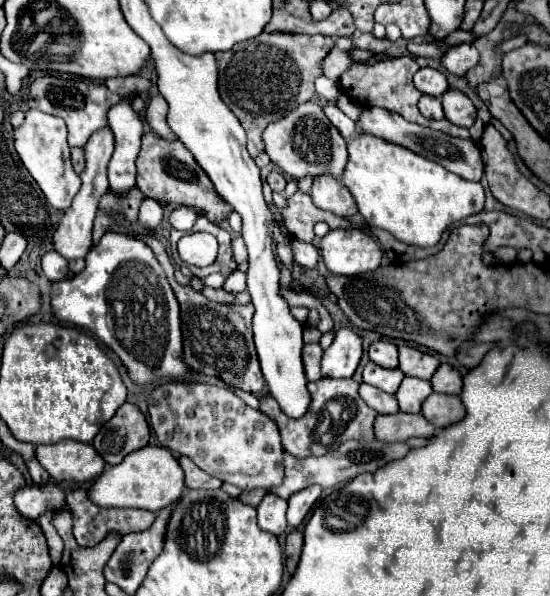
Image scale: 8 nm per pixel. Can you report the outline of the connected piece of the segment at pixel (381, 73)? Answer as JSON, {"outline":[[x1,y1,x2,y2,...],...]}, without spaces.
{"outline":[[412,56,380,60,376,64,352,64,352,68,342,74,340,88,348,94,348,98,352,102,356,102,360,106,368,106,368,108,378,106,378,108,384,108,388,112,400,114,408,122,414,122,414,124,420,124,420,126,432,128,432,130,440,130,440,132,446,132,446,134,452,134,452,136,458,136,458,138,470,138,470,132,466,128,454,126,446,118,442,118,442,120,428,120,428,118,424,118,420,114,418,101,422,93,416,89,414,82,412,82,412,76,418,72,418,68,420,66,416,64,416,60]]}

